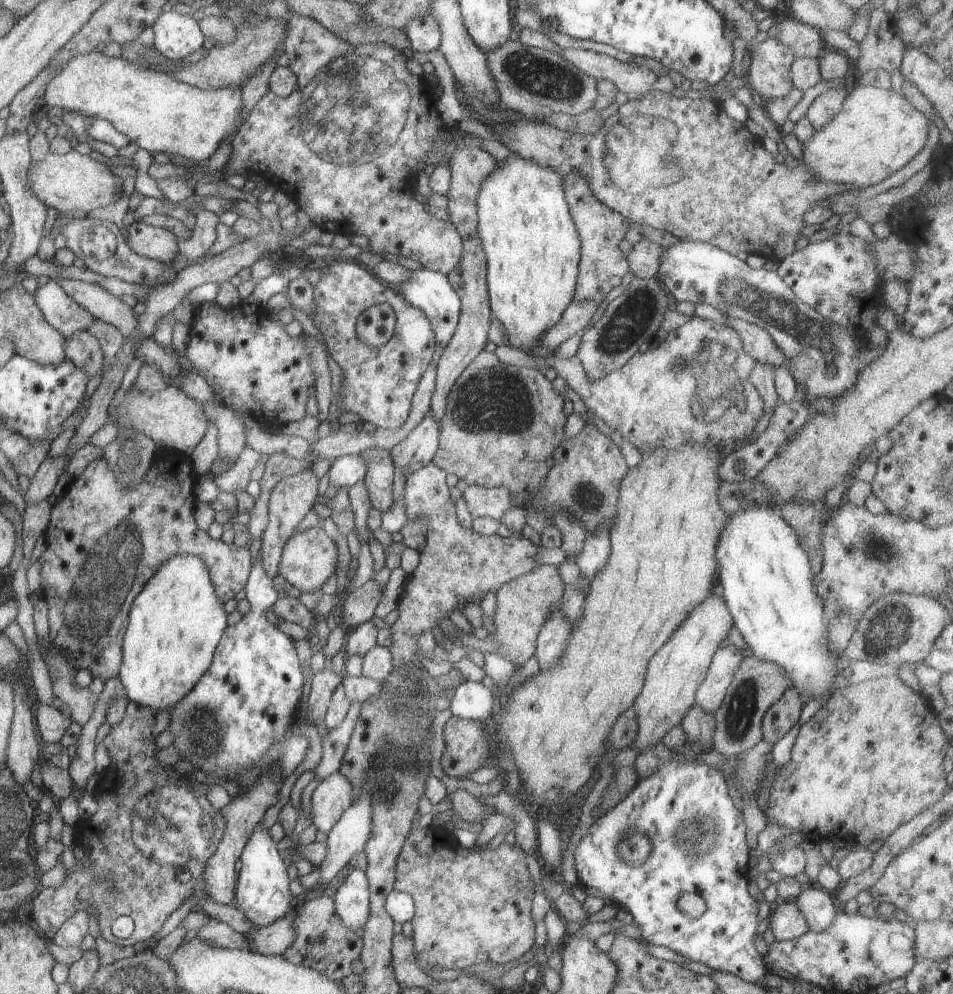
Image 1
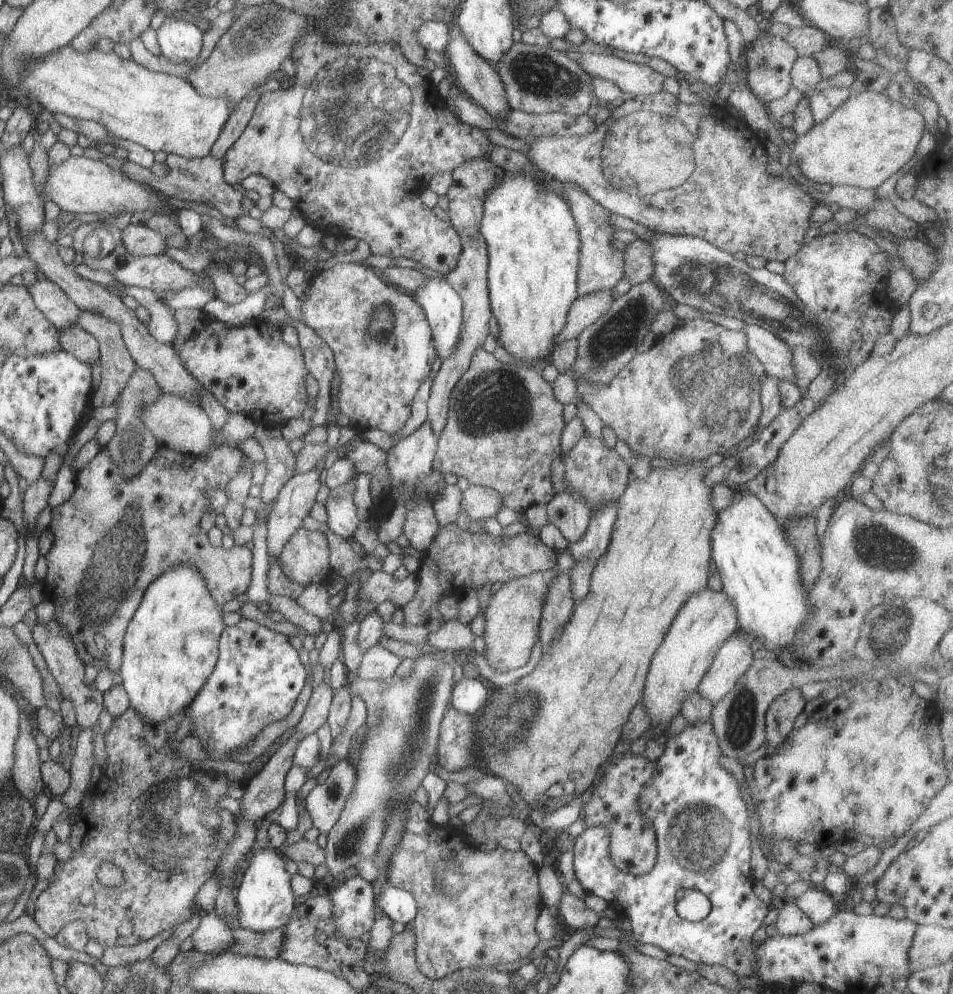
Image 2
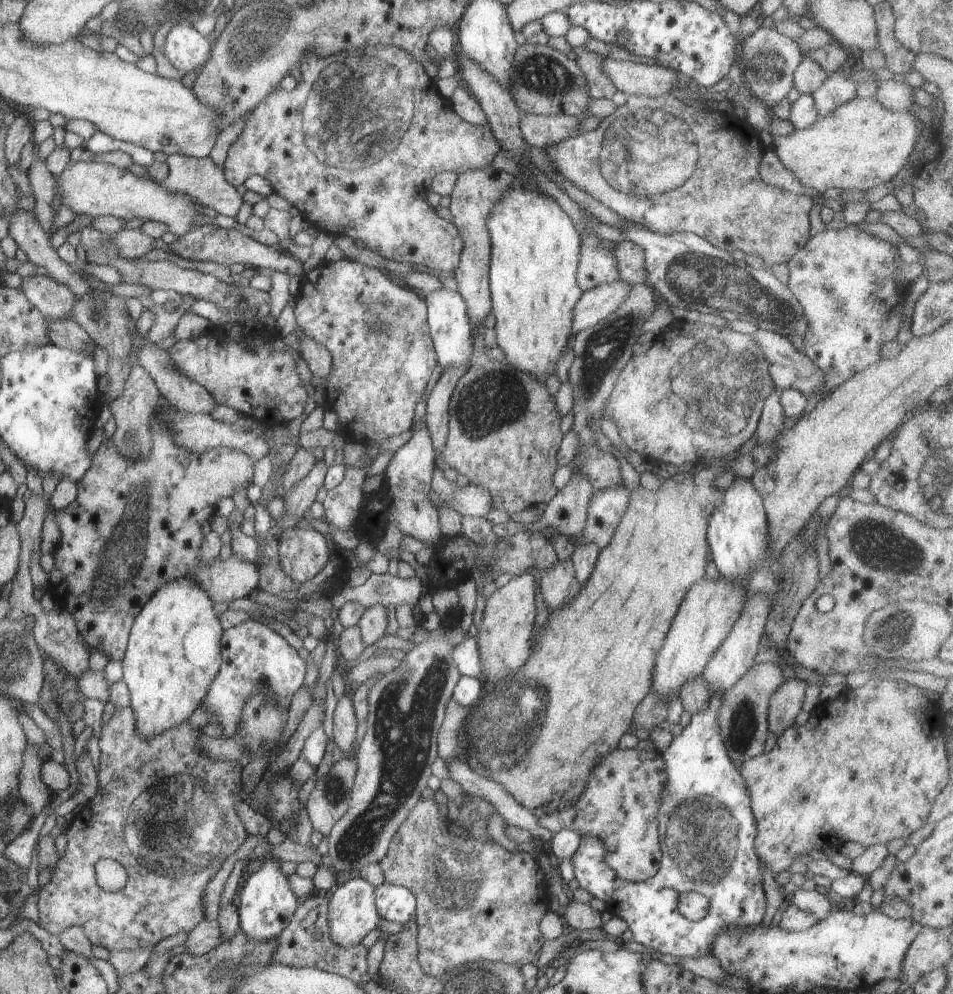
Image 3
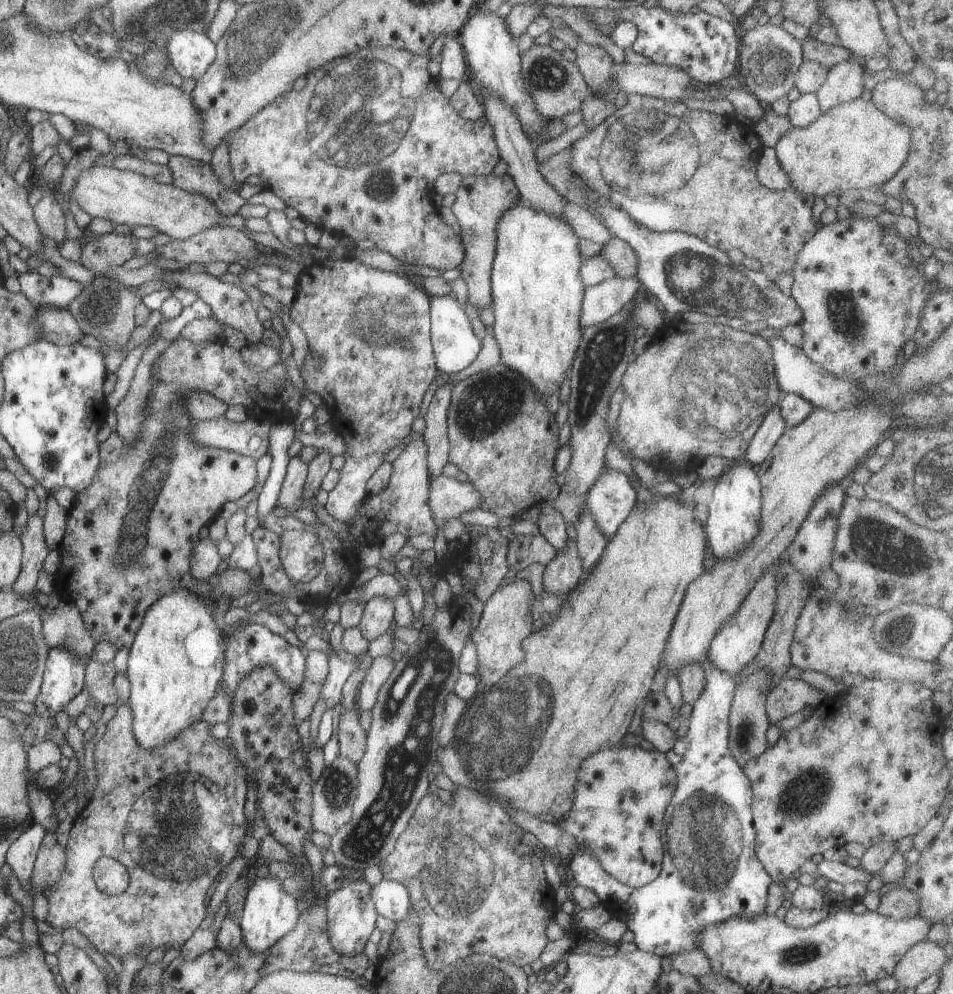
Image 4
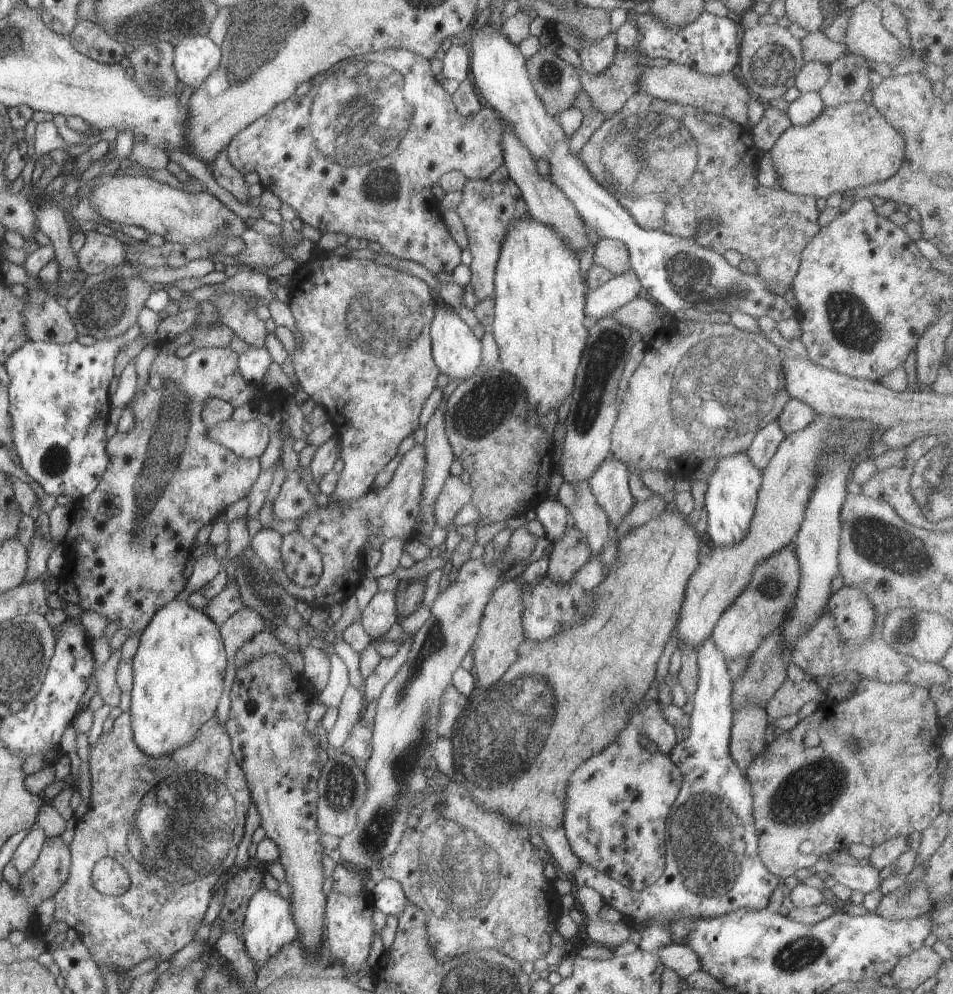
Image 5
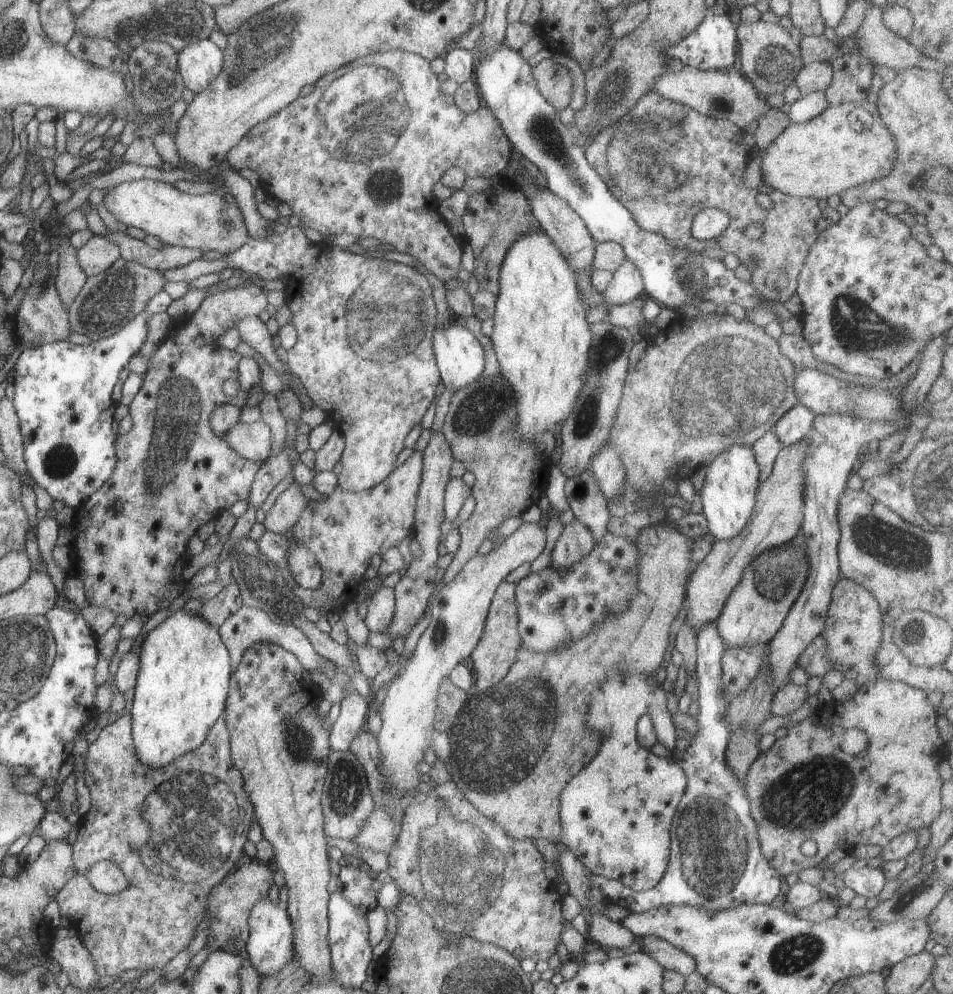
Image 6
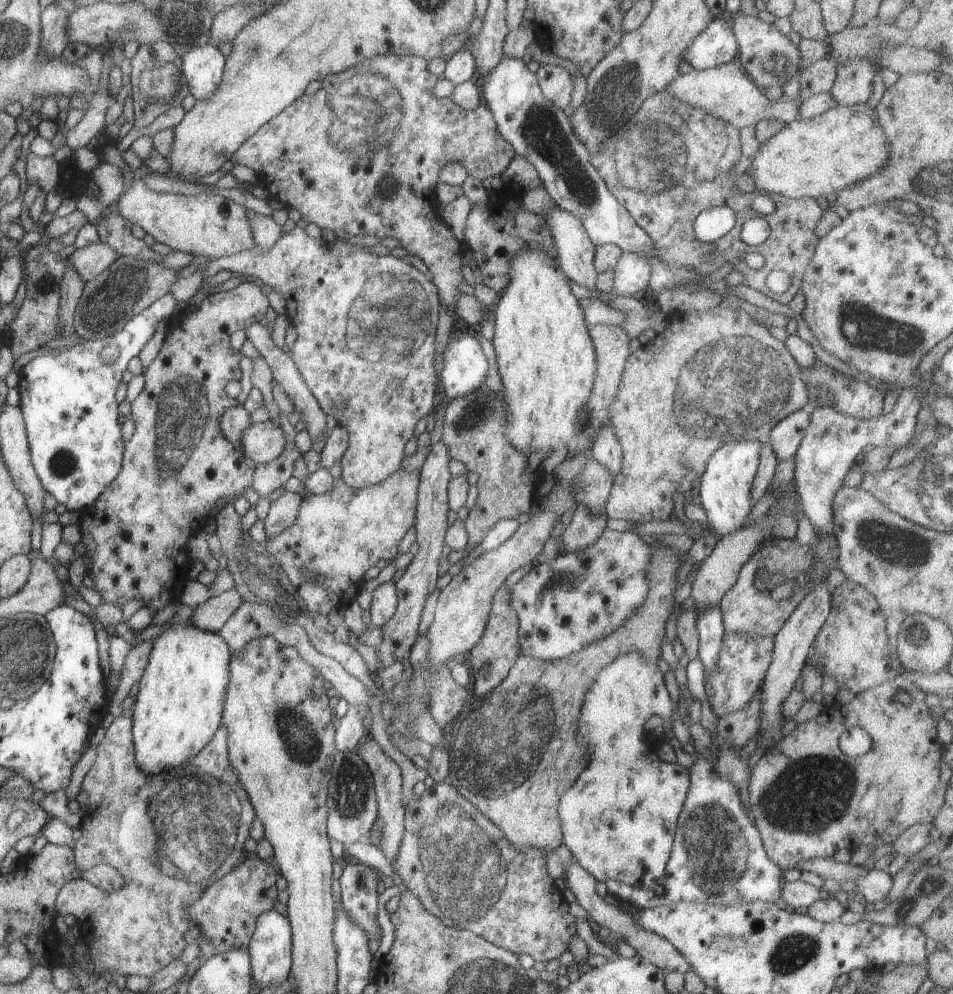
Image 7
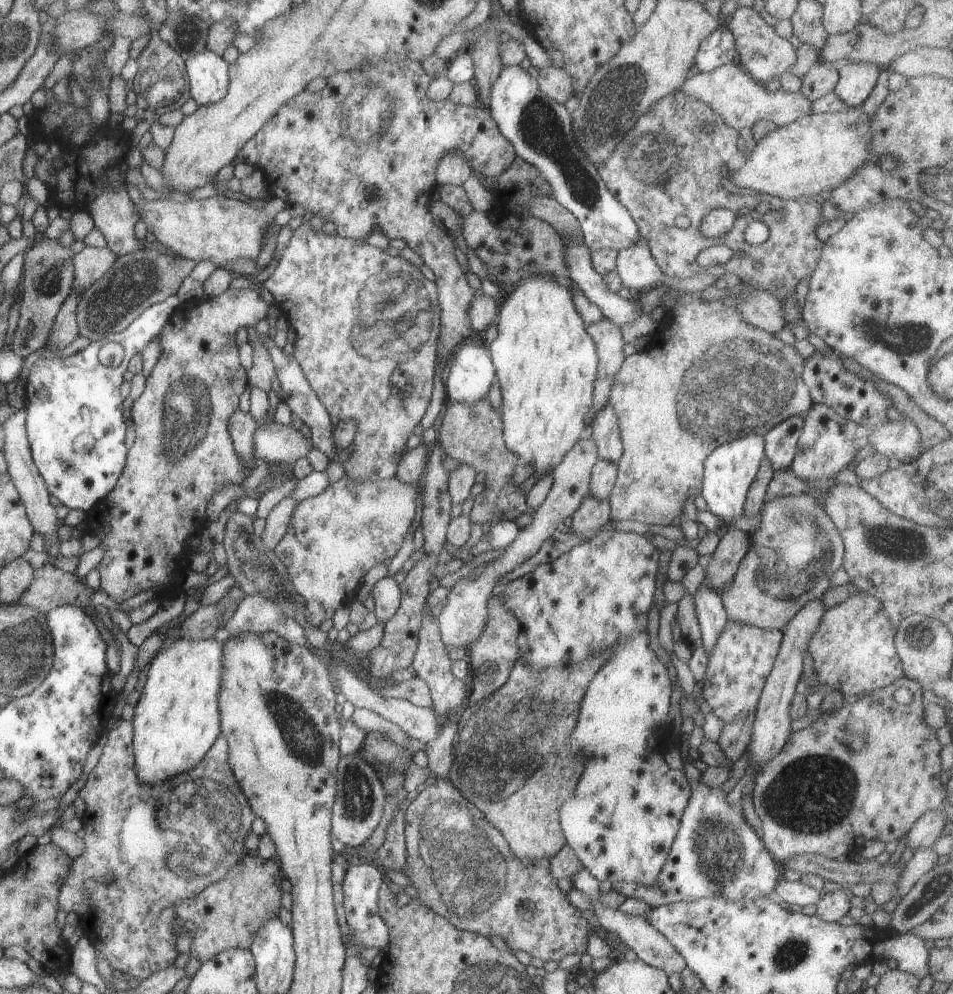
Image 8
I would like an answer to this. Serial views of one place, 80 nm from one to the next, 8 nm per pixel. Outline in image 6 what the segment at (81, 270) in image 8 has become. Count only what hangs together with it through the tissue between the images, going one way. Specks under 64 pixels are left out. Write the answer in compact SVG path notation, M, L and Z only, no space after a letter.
M100 235L90 237L82 248L77 249L78 262L88 277L109 269L120 257L118 244Z

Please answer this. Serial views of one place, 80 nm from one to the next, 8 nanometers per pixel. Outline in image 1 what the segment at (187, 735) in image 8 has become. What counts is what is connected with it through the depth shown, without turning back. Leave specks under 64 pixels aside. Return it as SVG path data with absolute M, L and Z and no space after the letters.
M178 554L170 557L158 569L134 600L129 614L128 628L124 638L124 664L118 678L125 688L125 697L153 711L169 711L180 703L198 681L205 676L213 664L213 658L220 644L220 636L224 636L226 612L217 597L213 581L209 575L208 564L196 555Z

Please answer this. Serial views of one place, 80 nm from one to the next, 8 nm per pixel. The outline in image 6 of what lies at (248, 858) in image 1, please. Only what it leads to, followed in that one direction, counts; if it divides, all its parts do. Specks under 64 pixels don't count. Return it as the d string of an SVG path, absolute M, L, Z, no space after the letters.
M270 900L258 901L253 906L252 913L249 916L250 935L246 942L245 952L250 964L256 968L260 976L274 976L284 969L286 964L293 961L294 956L294 930L293 924L290 924L291 918L289 912L280 908L278 904Z

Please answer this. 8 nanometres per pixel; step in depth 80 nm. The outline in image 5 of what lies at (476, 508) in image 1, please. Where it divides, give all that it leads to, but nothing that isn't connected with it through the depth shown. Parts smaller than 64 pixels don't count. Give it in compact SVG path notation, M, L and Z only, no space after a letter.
M450 476L434 502L432 514L436 518L436 526L449 530L458 512L472 502L472 492L471 486L464 484L458 476Z

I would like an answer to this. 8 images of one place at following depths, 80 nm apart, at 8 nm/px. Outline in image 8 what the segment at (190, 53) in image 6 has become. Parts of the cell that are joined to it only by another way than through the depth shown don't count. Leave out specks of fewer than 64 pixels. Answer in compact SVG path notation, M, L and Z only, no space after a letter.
M208 48L190 56L185 61L185 69L190 82L190 96L198 106L217 103L228 93L229 64Z

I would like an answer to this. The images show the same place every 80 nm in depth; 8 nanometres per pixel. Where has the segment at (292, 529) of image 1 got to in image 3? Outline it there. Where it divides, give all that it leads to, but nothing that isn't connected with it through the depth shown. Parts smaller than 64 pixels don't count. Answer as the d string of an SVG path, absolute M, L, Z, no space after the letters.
M324 460L316 462L310 472L289 493L284 494L283 503L286 514L277 520L281 530L278 537L284 531L296 527L296 522L304 518L304 513L315 502L316 493L323 486L328 469Z

